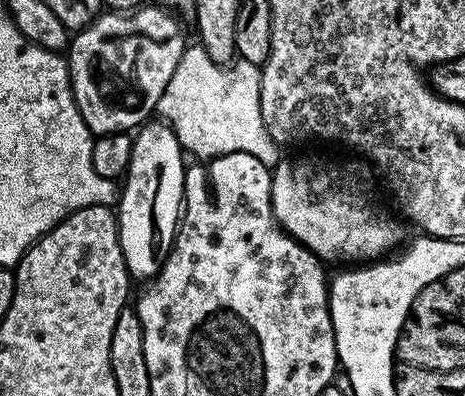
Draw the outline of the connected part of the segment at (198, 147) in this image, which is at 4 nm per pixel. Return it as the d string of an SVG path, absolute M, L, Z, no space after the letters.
M200 44L186 45L183 56L175 68L175 76L167 80L167 88L163 88L163 96L156 108L160 121L173 129L179 140L182 151L198 154L198 159L217 158L220 154L247 152L247 156L255 156L267 167L274 167L282 161L283 154L271 136L265 133L263 116L261 115L261 67L250 62L234 61L222 64L211 60Z

